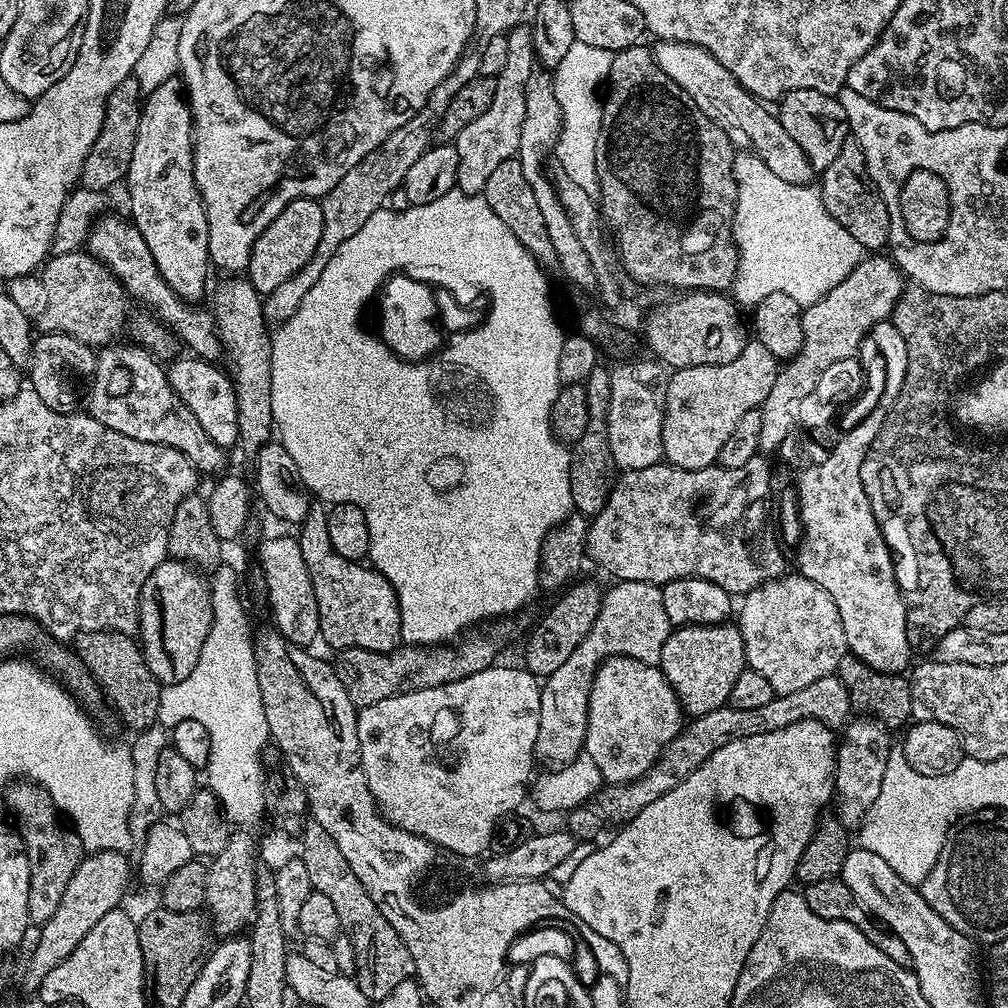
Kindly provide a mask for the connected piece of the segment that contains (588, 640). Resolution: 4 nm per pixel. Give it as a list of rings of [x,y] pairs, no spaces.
[[[621,580],[613,585],[609,592],[607,589],[601,595],[598,616],[594,618],[594,626],[590,626],[590,632],[586,634],[586,638],[582,638],[574,654],[570,654],[570,658],[566,658],[566,662],[562,662],[562,666],[558,666],[558,670],[554,670],[554,674],[550,674],[543,681],[540,690],[540,721],[535,755],[539,759],[541,756],[548,763],[549,769],[562,768],[568,763],[573,763],[584,752],[590,686],[594,682],[597,666],[611,656],[629,656],[643,664],[659,665],[662,646],[666,646],[666,638],[672,633],[674,625],[670,622],[670,618],[666,618],[666,609],[662,606],[662,594],[657,585],[629,580]]]

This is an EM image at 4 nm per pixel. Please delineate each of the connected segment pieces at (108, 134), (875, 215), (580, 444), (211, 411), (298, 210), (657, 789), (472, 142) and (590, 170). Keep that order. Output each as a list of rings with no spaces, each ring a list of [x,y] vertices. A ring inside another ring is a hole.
[[[128,76],[110,94],[104,109],[102,130],[90,150],[86,154],[84,165],[80,171],[79,183],[90,190],[104,192],[116,183],[123,181],[130,170],[130,157],[134,155],[134,142],[138,142],[138,122],[142,107],[142,93],[136,77]]]
[[[845,140],[838,158],[834,158],[830,166],[822,169],[821,176],[824,177],[818,185],[820,197],[828,213],[838,222],[838,226],[848,231],[857,242],[862,242],[865,250],[883,249],[890,234],[890,214],[886,210],[886,202],[882,202],[876,187],[872,185],[866,158],[855,140]]]
[[[604,366],[590,370],[584,379],[586,400],[589,404],[589,421],[586,430],[575,444],[571,445],[572,461],[570,462],[570,494],[572,507],[579,515],[591,518],[599,514],[602,506],[612,493],[612,487],[618,479],[618,469],[614,462],[614,454],[610,454],[610,434],[608,433],[608,411],[610,410],[611,371]]]
[[[176,358],[167,365],[168,381],[178,398],[190,406],[190,414],[198,418],[206,438],[225,450],[234,449],[240,443],[238,434],[238,398],[232,385],[232,377],[223,367],[203,358]],[[220,367],[220,368],[216,368]]]
[[[305,198],[290,202],[266,230],[254,242],[250,262],[246,269],[246,278],[254,286],[254,290],[261,294],[267,294],[278,290],[282,282],[294,278],[306,262],[318,250],[318,242],[322,238],[322,206],[320,200],[316,198]]]
[[[835,674],[818,678],[818,682],[810,682],[810,686],[802,686],[802,690],[794,690],[794,694],[776,695],[770,702],[766,702],[766,706],[758,706],[758,710],[738,710],[727,706],[710,710],[710,714],[697,716],[691,723],[681,728],[680,733],[664,747],[654,766],[646,774],[642,774],[642,778],[629,784],[605,787],[599,793],[601,796],[598,807],[611,823],[613,820],[616,826],[623,825],[642,810],[646,810],[650,802],[662,798],[662,794],[674,790],[674,786],[690,778],[690,774],[694,774],[694,770],[698,770],[698,766],[702,766],[702,762],[706,762],[706,758],[710,758],[714,750],[726,746],[726,742],[738,738],[750,738],[750,734],[766,734],[774,730],[782,730],[799,720],[817,720],[833,730],[840,730],[849,723],[853,712],[852,703],[846,694],[846,686],[842,686],[840,677]]]
[[[527,23],[517,24],[506,35],[506,66],[502,66],[495,76],[494,102],[490,102],[490,110],[486,110],[486,114],[474,118],[474,122],[458,133],[454,141],[458,150],[456,188],[469,194],[483,193],[494,169],[502,166],[502,162],[513,159],[520,150],[522,118],[526,118],[526,82],[530,82],[530,74],[538,61],[532,45],[532,30]]]
[[[575,40],[563,56],[562,62],[554,69],[552,77],[554,94],[562,110],[562,128],[554,149],[555,159],[572,160],[572,177],[576,179],[578,186],[593,194],[599,191],[598,174],[595,170],[595,146],[600,130],[602,85],[607,81],[613,55],[610,50],[601,50],[598,46]]]

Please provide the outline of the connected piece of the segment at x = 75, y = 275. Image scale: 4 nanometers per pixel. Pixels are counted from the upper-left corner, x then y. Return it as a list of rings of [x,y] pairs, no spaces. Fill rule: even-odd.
[[[87,250],[52,256],[43,265],[42,276],[48,282],[56,280],[56,288],[54,284],[54,290],[48,294],[46,310],[38,317],[40,332],[65,332],[93,350],[121,339],[130,319],[130,297],[116,275],[101,260],[93,258]]]

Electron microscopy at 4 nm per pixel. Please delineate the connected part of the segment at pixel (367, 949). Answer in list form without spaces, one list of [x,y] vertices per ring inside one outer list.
[[[309,819],[304,825],[300,842],[298,859],[306,862],[306,871],[310,874],[313,889],[330,898],[334,910],[338,910],[341,929],[351,936],[354,956],[357,958],[355,979],[358,986],[370,1002],[386,998],[400,983],[409,979],[413,971],[412,959],[406,946],[398,938],[394,926],[390,926],[390,922],[382,918],[382,910],[374,906],[374,898],[366,894],[366,886],[358,882],[354,870],[350,870],[350,865],[346,863],[342,850],[338,850],[338,842],[330,838],[324,827],[318,826],[316,820]]]

